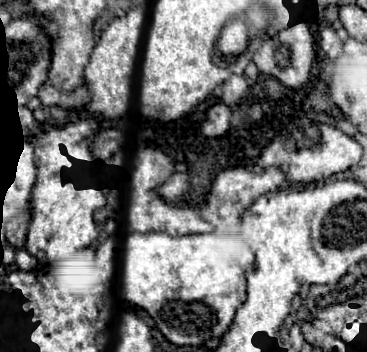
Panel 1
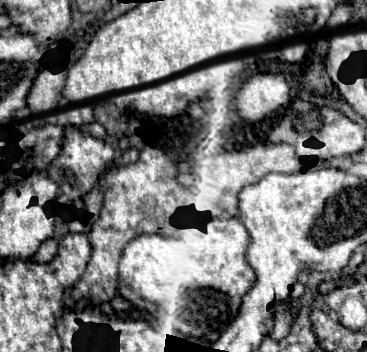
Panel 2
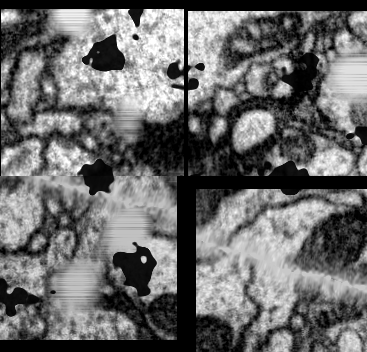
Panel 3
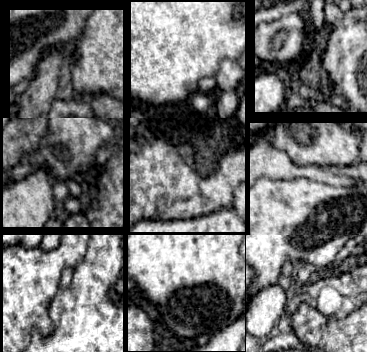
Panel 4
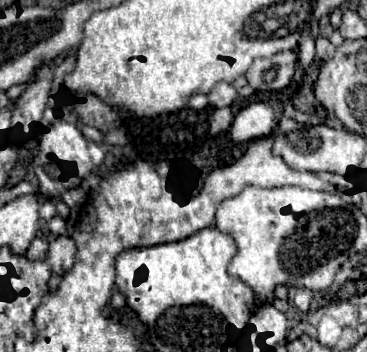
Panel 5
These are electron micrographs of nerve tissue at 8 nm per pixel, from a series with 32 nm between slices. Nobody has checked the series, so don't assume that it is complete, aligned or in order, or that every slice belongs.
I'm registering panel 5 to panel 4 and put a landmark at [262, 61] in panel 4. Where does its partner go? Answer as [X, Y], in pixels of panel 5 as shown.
[256, 90]

